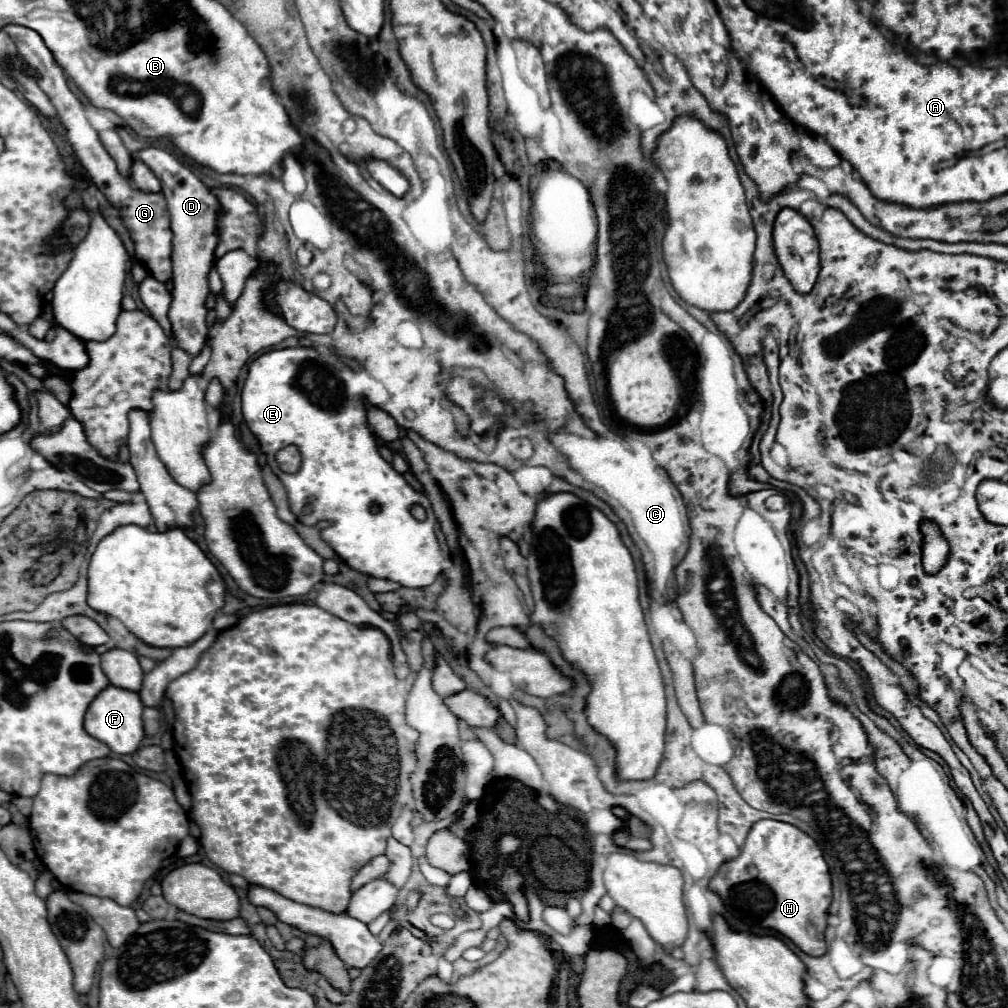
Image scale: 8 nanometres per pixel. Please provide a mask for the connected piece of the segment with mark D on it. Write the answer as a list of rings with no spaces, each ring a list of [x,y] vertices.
[[[148,147],[138,151],[138,159],[144,161],[154,175],[162,181],[162,193],[168,201],[168,213],[172,221],[172,263],[174,263],[174,289],[172,289],[172,305],[170,305],[170,321],[176,345],[190,355],[198,355],[208,337],[206,323],[206,297],[208,289],[208,273],[214,265],[214,251],[218,245],[218,213],[220,203],[210,193],[210,189],[174,155],[164,149]]]

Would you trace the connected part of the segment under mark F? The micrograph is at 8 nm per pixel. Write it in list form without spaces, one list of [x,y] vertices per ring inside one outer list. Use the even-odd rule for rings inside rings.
[[[110,685],[92,701],[90,709],[86,711],[84,727],[92,737],[106,743],[114,753],[128,755],[128,753],[134,753],[144,739],[142,709],[144,709],[144,705],[142,705],[138,693],[132,693],[132,691],[118,689],[118,687]]]

